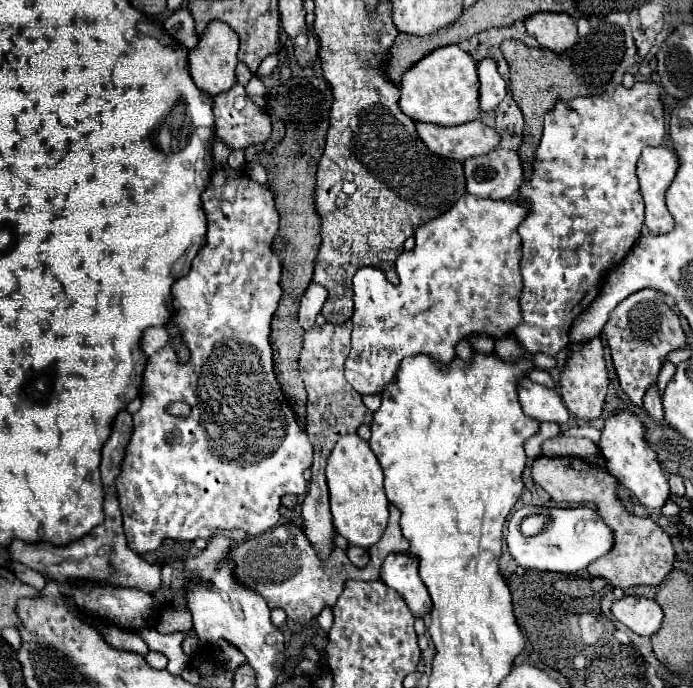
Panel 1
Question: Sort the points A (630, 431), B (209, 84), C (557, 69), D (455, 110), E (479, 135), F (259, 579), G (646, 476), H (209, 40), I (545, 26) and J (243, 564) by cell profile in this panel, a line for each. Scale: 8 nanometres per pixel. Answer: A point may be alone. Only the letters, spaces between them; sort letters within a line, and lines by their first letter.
A G
B H
C
D
E
F J
I

